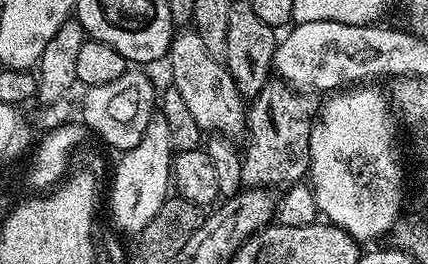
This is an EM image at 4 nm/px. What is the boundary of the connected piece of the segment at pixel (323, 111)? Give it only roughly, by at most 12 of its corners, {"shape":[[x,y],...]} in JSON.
{"shape":[[354,85],[321,104],[308,183],[359,241],[404,210],[387,94]]}

